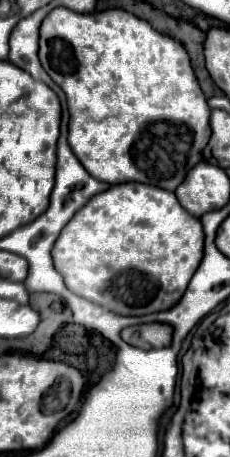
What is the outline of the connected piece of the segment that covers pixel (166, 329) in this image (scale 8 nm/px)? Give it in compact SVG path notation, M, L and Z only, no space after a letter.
M145 323L121 331L121 339L139 349L157 349L171 345L173 329L167 323Z

